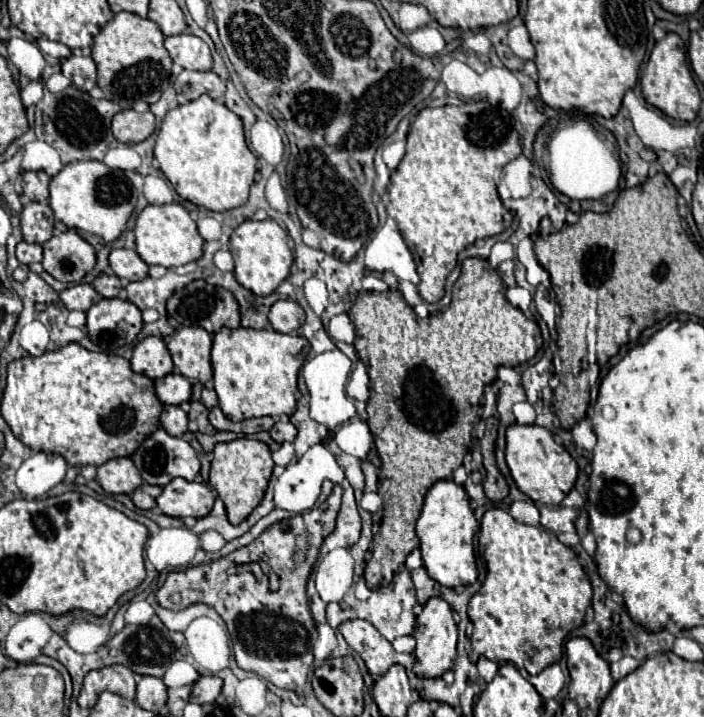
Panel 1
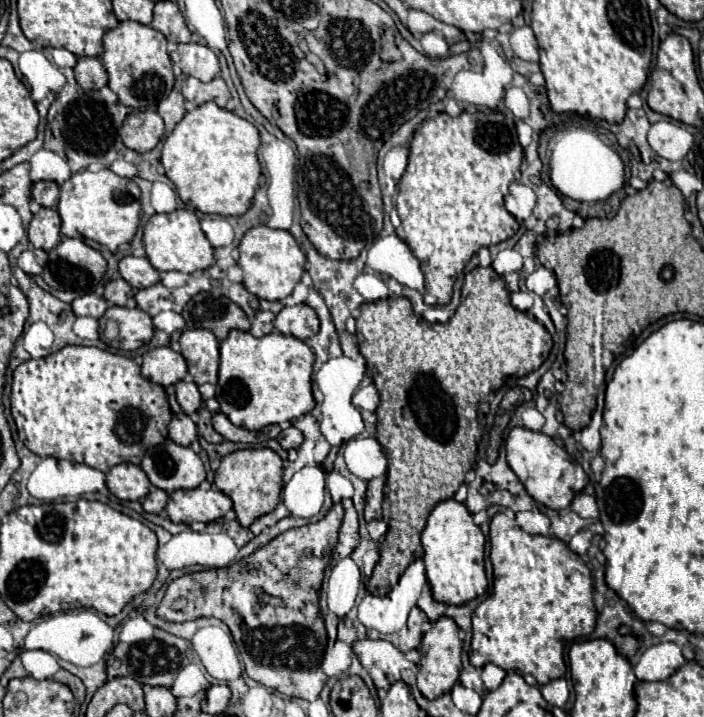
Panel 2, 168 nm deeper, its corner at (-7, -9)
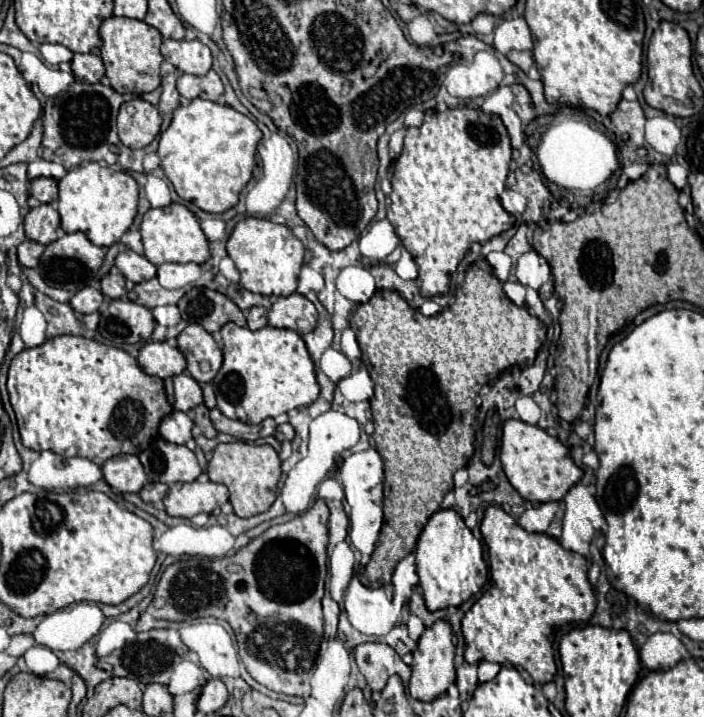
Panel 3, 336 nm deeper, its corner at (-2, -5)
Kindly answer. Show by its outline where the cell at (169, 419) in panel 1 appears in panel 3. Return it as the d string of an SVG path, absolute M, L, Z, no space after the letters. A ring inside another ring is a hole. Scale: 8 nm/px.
M179 410L167 414L159 426L161 438L173 444L185 444L191 438L191 430L193 430L193 420L189 418L189 414Z

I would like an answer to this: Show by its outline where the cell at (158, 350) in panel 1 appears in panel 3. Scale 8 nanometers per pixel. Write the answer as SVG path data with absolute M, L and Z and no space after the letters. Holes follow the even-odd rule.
M167 342L145 344L139 352L137 362L143 368L143 372L147 372L149 376L159 376L159 378L169 378L169 376L181 374L187 366L181 350L169 346Z

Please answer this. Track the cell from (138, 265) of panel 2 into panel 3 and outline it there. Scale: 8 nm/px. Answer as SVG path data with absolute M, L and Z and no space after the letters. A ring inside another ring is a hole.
M133 250L121 252L121 254L115 258L115 266L119 268L119 272L121 272L127 280L131 280L131 282L135 282L135 284L139 284L139 282L143 282L143 280L151 280L151 278L155 278L155 274L157 274L157 266L151 264L145 256L133 252Z

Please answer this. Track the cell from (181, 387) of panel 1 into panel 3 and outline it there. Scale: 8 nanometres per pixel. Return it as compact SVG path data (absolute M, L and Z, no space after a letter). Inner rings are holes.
M177 374L173 378L173 394L175 394L175 402L173 408L181 410L181 412L189 412L193 408L197 408L199 404L203 404L203 392L201 386L197 384L195 378L191 378L189 374Z

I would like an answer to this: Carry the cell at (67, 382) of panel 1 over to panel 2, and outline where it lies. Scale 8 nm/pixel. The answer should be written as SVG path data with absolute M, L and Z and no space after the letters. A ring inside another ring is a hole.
M64 346L46 358L22 362L14 370L10 404L18 436L30 452L82 462L100 472L120 462L140 464L150 446L166 440L172 418L164 388L142 378L134 360L86 346Z

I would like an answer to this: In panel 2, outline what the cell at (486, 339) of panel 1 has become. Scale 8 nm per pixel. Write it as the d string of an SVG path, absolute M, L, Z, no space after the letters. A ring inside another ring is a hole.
M474 268L466 274L462 286L462 304L456 314L446 324L430 324L412 312L408 298L390 296L376 302L364 302L360 306L360 316L356 318L356 338L360 354L366 358L368 366L376 366L374 384L380 394L380 404L376 408L376 440L382 444L388 456L388 500L392 506L386 540L380 548L380 560L374 566L370 578L372 588L392 588L404 570L418 558L424 556L420 534L432 508L454 496L458 486L464 482L468 468L460 468L460 448L468 440L472 428L480 428L480 408L484 396L502 388L508 376L526 376L540 368L548 358L552 348L552 336L528 314L512 308L510 292L500 274L494 268Z

